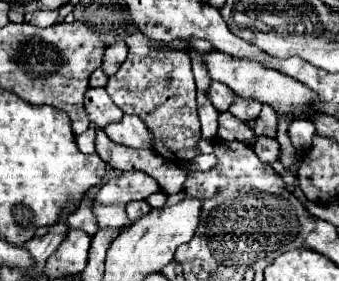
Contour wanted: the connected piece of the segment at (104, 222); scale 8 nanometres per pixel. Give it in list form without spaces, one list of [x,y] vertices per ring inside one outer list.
[[[92,202],[90,204],[94,216],[96,216],[96,224],[100,230],[124,230],[126,226],[130,226],[132,222],[126,216],[126,206],[124,204],[98,204]]]

